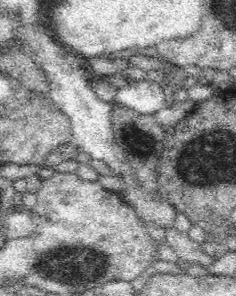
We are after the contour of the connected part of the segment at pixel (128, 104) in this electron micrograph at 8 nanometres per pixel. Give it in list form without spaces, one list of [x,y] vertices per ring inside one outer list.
[[[135,82],[117,89],[114,103],[138,116],[154,116],[166,106],[164,87],[155,82]]]

